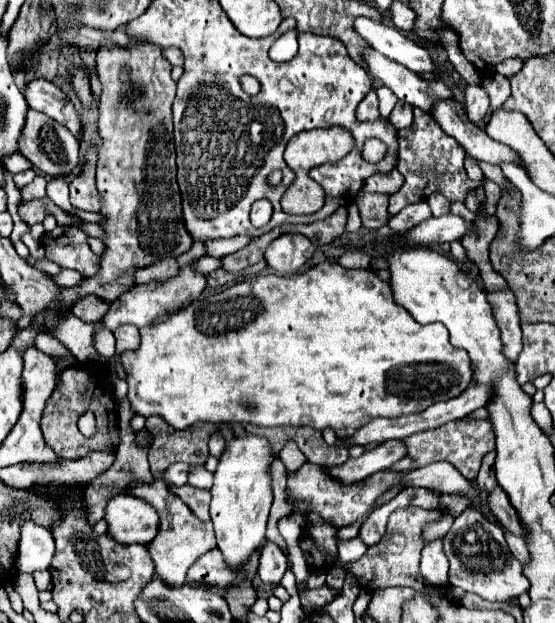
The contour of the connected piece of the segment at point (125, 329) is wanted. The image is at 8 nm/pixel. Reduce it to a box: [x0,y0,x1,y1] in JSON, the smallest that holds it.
[113,325,141,355]

